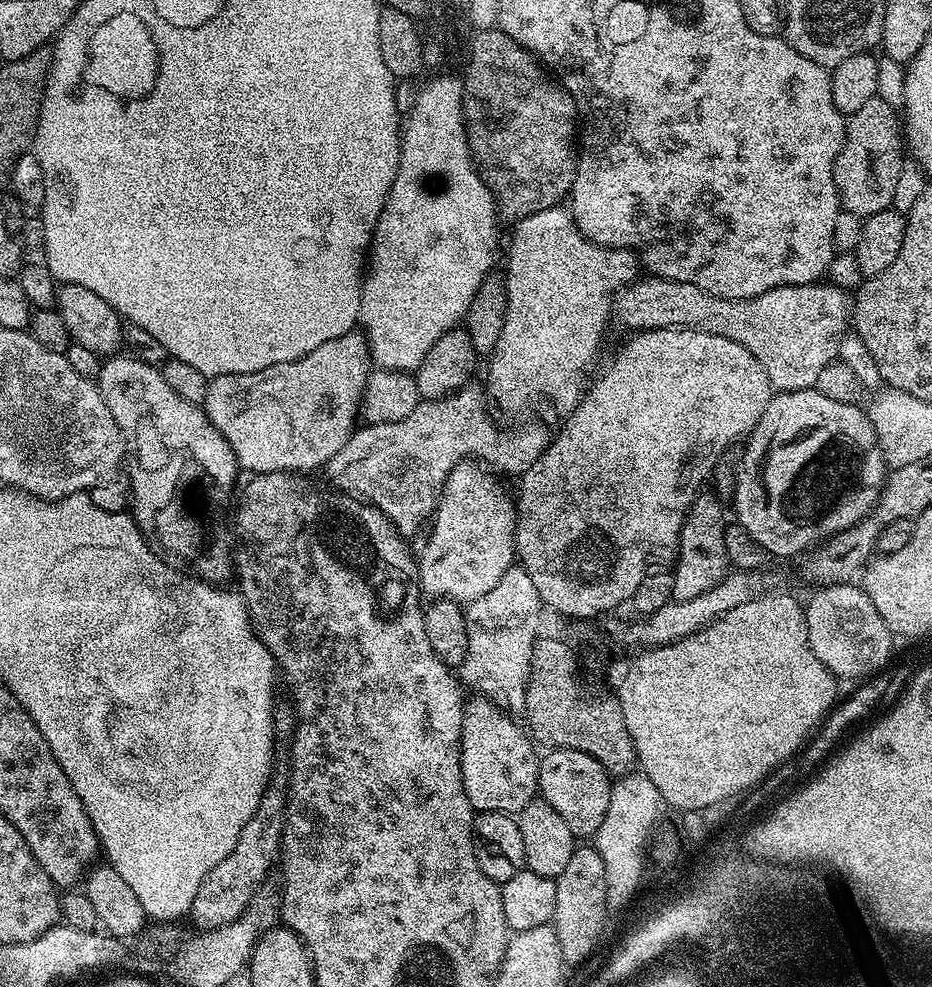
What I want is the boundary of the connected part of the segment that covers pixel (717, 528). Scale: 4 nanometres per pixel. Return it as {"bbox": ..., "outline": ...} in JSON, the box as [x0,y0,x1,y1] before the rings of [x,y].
{"bbox":[672,494,730,599],"outline":[[[712,494],[697,496],[696,501],[690,506],[680,531],[680,543],[675,549],[676,568],[674,567],[672,572],[675,599],[698,598],[698,594],[706,594],[706,590],[718,586],[718,582],[722,582],[728,575],[730,565],[724,537],[724,508],[725,505]]]}

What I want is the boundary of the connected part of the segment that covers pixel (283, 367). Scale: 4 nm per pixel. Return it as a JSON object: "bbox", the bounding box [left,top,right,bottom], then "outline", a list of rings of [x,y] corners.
{"bbox":[202,330,373,474],"outline":[[[353,330],[334,338],[330,342],[322,342],[322,346],[318,346],[318,350],[310,350],[310,354],[306,354],[294,362],[282,362],[274,366],[266,366],[266,370],[258,370],[250,374],[222,374],[211,377],[208,382],[208,397],[205,398],[202,407],[207,412],[210,422],[222,434],[222,438],[226,438],[226,442],[230,442],[230,450],[234,450],[237,465],[243,471],[245,468],[248,474],[263,474],[265,472],[308,474],[311,468],[323,469],[330,462],[330,458],[334,458],[334,454],[338,454],[338,450],[342,450],[342,446],[346,446],[346,442],[356,431],[358,427],[356,419],[361,419],[364,391],[369,373],[373,371],[373,368],[372,356],[368,352],[367,336],[364,335],[363,331]]]}

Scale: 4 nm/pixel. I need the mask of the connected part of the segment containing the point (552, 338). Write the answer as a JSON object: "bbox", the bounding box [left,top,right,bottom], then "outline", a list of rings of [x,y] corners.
{"bbox":[486,206,638,418],"outline":[[[557,206],[550,210],[538,210],[538,214],[530,214],[526,218],[515,221],[512,232],[512,245],[508,248],[508,305],[506,306],[506,326],[502,326],[502,334],[498,334],[498,346],[487,357],[488,360],[488,388],[486,396],[500,412],[524,412],[527,408],[549,408],[557,412],[560,418],[567,417],[580,404],[589,387],[588,375],[596,368],[596,359],[600,356],[600,347],[604,344],[604,331],[608,328],[608,319],[611,321],[614,316],[614,297],[621,290],[628,287],[637,279],[638,257],[636,253],[628,251],[627,248],[603,248],[588,240],[578,230],[576,221],[567,207]]]}

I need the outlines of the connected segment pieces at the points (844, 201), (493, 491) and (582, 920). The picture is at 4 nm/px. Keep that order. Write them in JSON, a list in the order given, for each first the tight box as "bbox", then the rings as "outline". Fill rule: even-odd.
[{"bbox":[834,95,906,218],"outline":[[[876,95],[870,98],[870,102],[864,103],[853,116],[847,117],[844,125],[844,145],[834,162],[834,182],[840,195],[841,209],[863,218],[870,214],[878,214],[878,210],[892,207],[894,188],[906,167],[904,152],[906,156],[906,140],[902,135],[902,120],[896,106],[884,102]]]},{"bbox":[418,462,517,606],"outline":[[[465,462],[460,464],[450,475],[446,478],[444,483],[444,492],[440,496],[440,504],[435,510],[434,519],[431,521],[430,529],[432,533],[428,536],[428,541],[424,544],[424,549],[418,552],[418,571],[420,573],[420,590],[425,597],[428,598],[443,598],[445,600],[454,600],[461,605],[467,606],[472,601],[482,598],[482,594],[486,594],[490,590],[494,590],[494,586],[498,586],[498,582],[502,578],[502,574],[506,574],[508,568],[513,567],[514,561],[517,559],[516,555],[516,505],[513,497],[507,496],[504,493],[504,488],[496,480],[497,477],[493,475],[487,467],[481,466],[476,462]]]},{"bbox":[551,846,610,965],"outline":[[[578,846],[570,854],[570,862],[560,876],[555,877],[556,901],[551,925],[556,930],[560,957],[565,965],[580,964],[596,948],[604,932],[604,919],[610,915],[606,886],[606,867],[602,854],[593,846]]]}]

